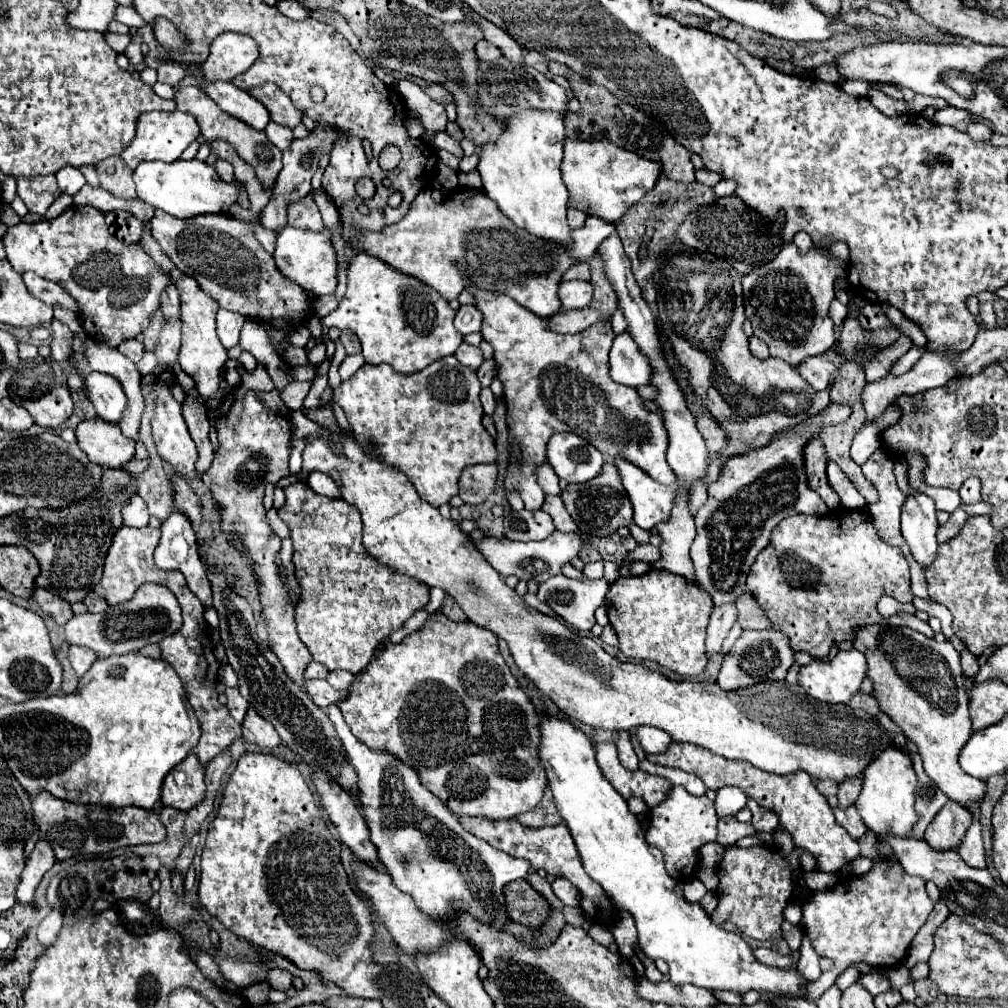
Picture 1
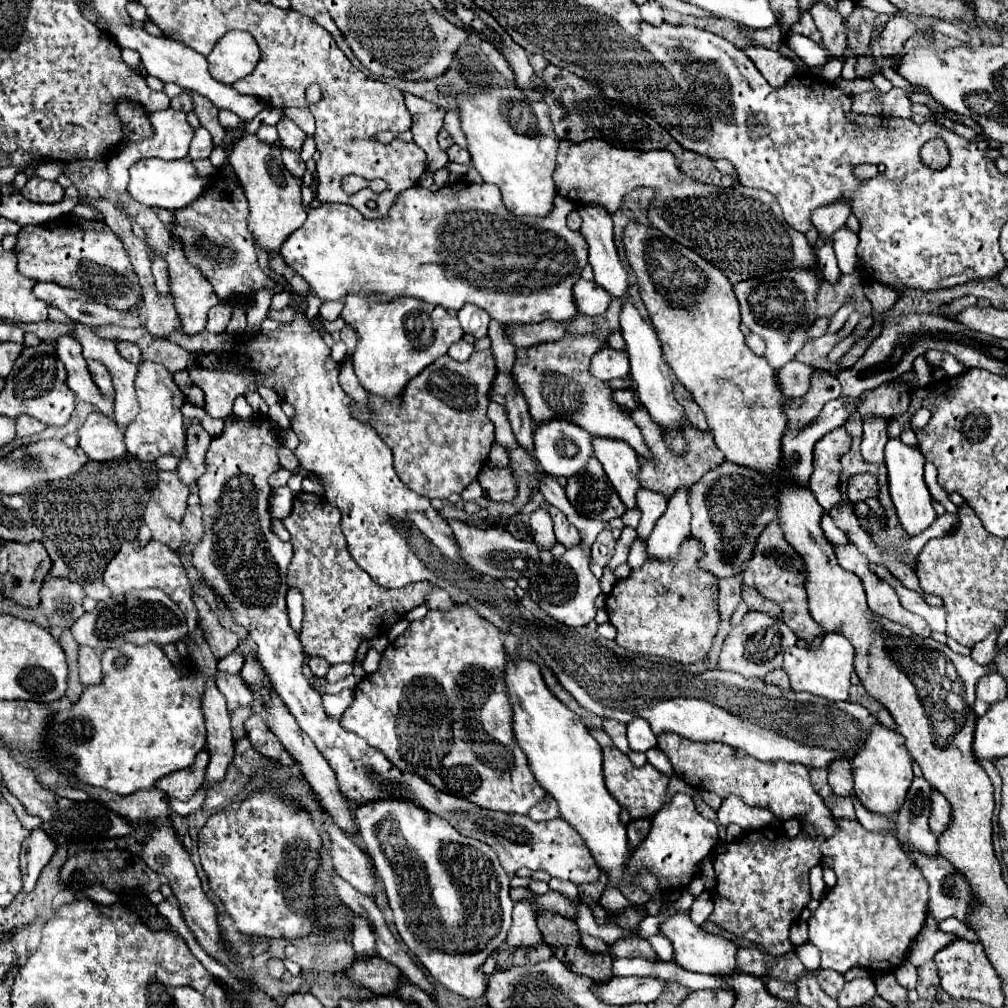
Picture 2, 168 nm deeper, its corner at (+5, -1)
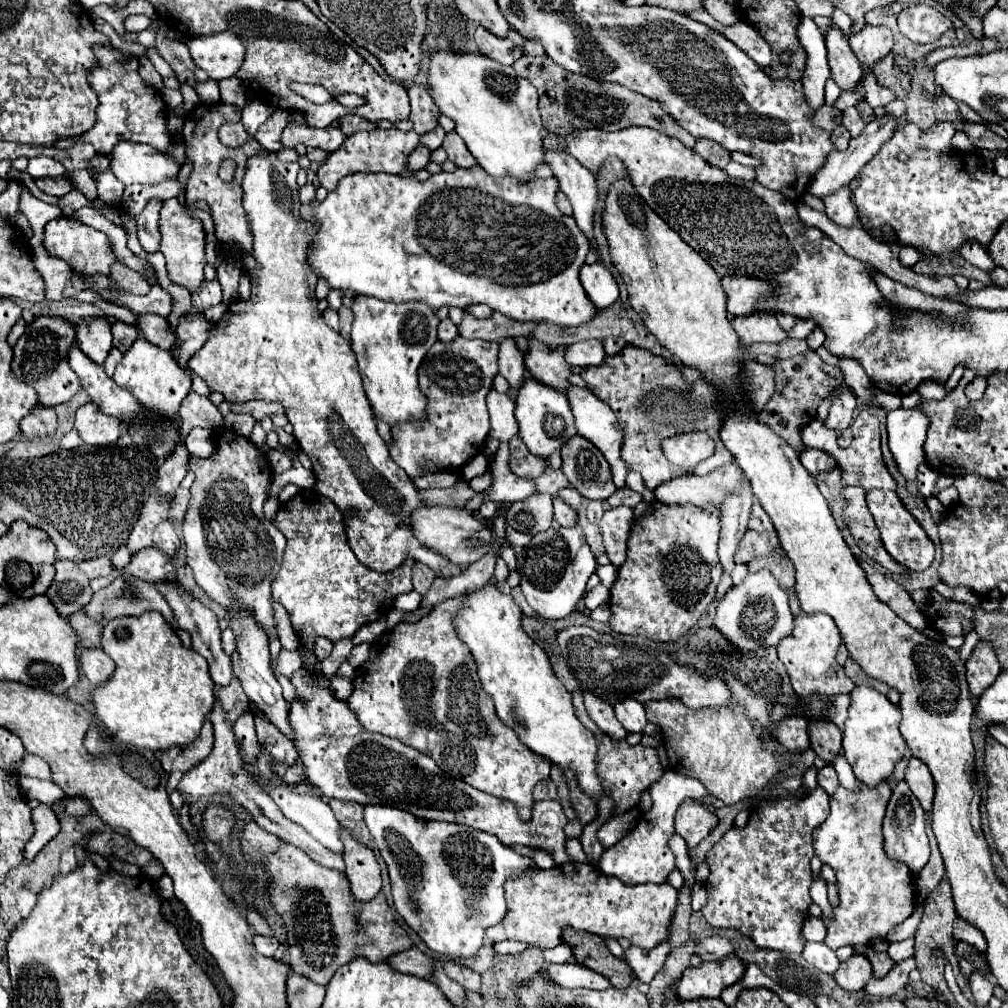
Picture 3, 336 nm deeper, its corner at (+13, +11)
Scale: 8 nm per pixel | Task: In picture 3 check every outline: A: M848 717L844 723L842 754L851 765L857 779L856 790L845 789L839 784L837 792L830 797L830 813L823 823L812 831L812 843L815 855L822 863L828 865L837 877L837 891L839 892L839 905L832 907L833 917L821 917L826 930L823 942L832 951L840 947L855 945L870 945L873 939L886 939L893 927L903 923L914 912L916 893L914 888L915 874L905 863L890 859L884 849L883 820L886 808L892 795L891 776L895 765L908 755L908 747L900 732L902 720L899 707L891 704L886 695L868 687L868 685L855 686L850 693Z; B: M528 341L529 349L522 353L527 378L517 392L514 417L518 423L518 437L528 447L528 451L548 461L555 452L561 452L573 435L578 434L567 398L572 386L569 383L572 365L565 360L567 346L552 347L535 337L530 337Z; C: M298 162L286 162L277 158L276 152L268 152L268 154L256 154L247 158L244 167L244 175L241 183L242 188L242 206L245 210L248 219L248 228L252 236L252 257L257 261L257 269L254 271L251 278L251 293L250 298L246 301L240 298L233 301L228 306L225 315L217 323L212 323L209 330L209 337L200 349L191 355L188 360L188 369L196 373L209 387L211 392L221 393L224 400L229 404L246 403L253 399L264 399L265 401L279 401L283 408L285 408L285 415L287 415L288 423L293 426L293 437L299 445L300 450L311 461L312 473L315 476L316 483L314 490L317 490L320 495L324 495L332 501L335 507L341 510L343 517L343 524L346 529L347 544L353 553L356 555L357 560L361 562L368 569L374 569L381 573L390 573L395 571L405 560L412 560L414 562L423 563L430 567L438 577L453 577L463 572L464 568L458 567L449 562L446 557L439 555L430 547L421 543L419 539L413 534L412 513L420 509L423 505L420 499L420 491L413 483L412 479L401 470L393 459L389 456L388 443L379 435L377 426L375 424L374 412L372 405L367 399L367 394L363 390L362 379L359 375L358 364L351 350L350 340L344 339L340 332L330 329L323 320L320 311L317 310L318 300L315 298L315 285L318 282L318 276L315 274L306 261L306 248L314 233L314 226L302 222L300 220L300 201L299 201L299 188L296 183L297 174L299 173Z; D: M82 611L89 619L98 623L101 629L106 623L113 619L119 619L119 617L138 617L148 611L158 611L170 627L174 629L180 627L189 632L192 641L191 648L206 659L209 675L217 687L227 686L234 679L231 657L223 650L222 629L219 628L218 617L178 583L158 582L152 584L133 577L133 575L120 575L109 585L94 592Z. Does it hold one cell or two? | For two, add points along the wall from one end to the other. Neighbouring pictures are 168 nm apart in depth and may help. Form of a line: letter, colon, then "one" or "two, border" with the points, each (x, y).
A: two, border (890, 780), (882, 780), (876, 786), (868, 786), (863, 782), (858, 782)
B: two, border (527, 377), (547, 386), (566, 394)
C: one
D: two, border (154, 583), (169, 605), (177, 626)

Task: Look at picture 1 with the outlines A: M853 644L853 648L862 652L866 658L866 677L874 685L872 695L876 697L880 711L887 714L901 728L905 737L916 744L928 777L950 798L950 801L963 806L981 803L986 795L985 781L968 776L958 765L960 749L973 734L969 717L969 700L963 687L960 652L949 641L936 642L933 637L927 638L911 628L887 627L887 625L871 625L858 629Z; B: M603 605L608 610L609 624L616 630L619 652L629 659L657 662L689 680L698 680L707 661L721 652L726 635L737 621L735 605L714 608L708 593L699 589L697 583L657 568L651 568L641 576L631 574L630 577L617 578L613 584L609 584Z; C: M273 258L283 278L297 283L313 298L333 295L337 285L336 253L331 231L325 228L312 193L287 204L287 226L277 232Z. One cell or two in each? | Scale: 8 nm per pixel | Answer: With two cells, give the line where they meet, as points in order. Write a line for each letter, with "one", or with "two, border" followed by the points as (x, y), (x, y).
A: one
B: two, border (714, 608), (709, 615), (704, 638), (705, 656), (708, 659)
C: two, border (287, 225), (311, 231), (320, 231), (324, 228)

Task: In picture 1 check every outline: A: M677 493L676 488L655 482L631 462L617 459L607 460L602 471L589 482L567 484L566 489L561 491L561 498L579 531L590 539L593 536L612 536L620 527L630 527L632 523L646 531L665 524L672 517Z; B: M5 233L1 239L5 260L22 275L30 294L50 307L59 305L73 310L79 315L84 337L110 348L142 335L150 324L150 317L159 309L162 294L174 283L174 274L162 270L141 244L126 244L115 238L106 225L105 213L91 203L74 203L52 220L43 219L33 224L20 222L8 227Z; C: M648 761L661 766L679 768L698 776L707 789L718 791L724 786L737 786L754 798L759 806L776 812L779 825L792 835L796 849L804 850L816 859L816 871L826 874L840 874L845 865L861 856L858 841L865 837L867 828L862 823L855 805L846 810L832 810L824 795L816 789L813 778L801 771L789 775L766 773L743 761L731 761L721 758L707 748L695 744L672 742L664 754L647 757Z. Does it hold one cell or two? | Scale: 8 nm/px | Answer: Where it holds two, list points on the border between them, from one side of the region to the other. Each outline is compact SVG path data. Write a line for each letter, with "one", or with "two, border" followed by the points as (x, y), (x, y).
A: two, border (614, 461), (613, 463), (623, 488), (631, 503), (633, 522)
B: two, border (21, 274), (26, 270), (30, 270), (41, 277), (55, 281), (77, 304), (77, 313)
C: two, border (833, 810), (832, 813), (835, 821), (857, 841)

